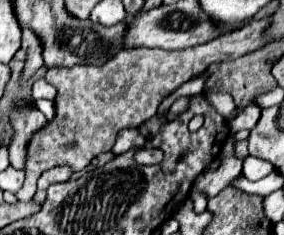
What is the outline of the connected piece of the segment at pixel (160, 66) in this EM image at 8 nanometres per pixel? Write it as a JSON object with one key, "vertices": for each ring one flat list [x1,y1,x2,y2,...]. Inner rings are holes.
{"vertices":[[267,19,249,21,237,31,183,51,135,47,119,51,101,67,75,65,65,69,49,69,45,79,57,89,57,97,53,99,55,117,31,135,25,157,27,179,17,191,17,199,29,201,37,191,39,175,47,169,67,165,75,173,83,171,91,163,93,155,113,149,115,137,121,129,139,127,143,121,153,117,163,97,179,89,185,81,203,73,211,63,233,61,249,51,259,49,263,45,261,31,267,27,267,23]]}

